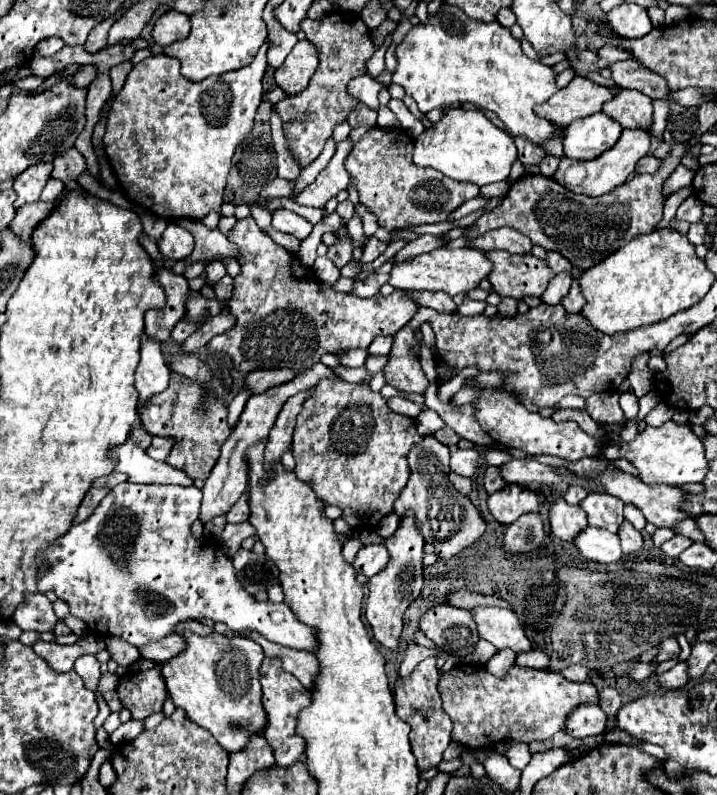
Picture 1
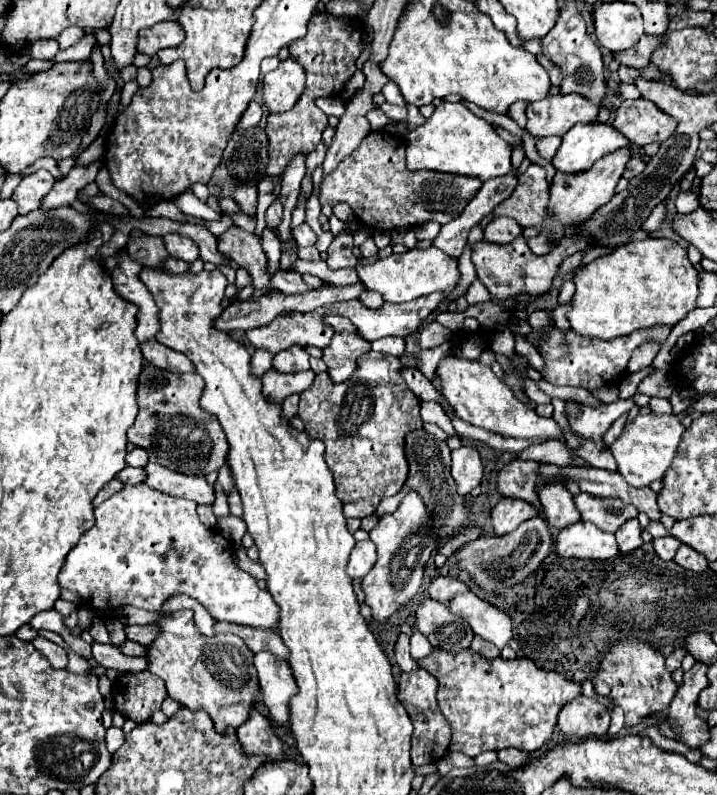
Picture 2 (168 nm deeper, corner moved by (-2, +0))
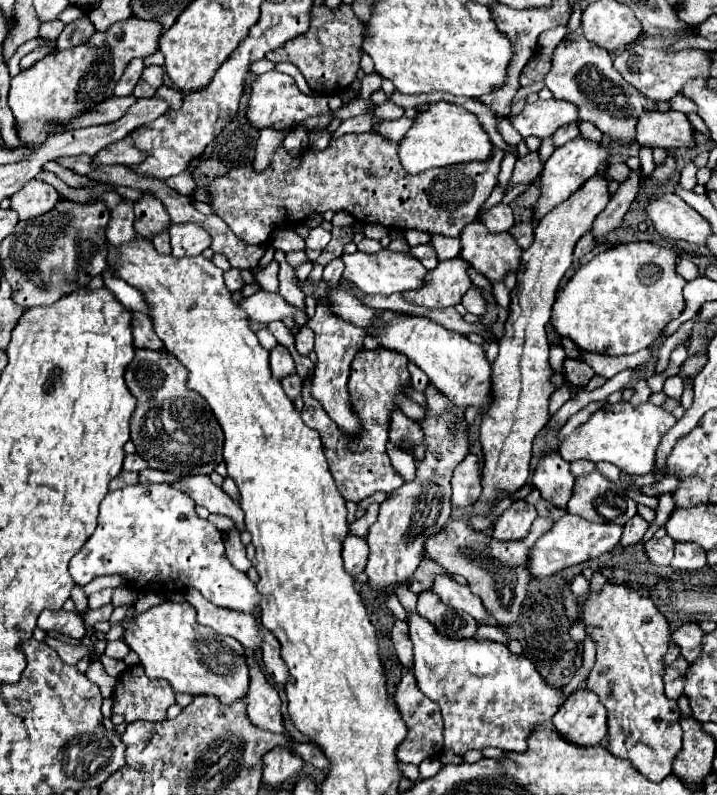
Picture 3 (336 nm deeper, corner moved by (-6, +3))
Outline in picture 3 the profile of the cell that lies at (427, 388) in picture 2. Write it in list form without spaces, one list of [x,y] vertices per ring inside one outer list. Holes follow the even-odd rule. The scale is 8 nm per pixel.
[[[409,362],[409,372],[411,372],[413,388],[415,388],[415,390],[419,390],[419,392],[425,392],[425,388],[427,388],[427,382],[429,382],[427,374],[425,374],[425,372],[423,372],[419,366],[415,366],[413,362]]]

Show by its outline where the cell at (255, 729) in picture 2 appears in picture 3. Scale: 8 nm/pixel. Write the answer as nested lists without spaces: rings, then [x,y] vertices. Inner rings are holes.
[[[249,658],[249,694],[245,696],[247,718],[261,730],[269,732],[285,732],[283,718],[281,718],[281,700],[277,690],[267,682],[265,674],[261,672],[259,664]]]

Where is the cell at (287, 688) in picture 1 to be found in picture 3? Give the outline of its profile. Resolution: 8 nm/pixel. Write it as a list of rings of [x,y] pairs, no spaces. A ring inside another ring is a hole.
[[[265,632],[265,638],[263,638],[263,666],[265,666],[265,672],[271,676],[273,682],[277,684],[287,684],[287,682],[293,682],[287,674],[287,666],[281,658],[281,644],[277,642],[277,638],[271,634],[271,632]]]

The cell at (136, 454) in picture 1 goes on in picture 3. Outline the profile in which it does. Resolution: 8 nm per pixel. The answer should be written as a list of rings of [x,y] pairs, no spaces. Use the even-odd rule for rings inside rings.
[[[183,476],[173,484],[173,488],[185,492],[195,500],[195,504],[205,506],[211,514],[225,514],[235,520],[239,530],[243,530],[243,510],[235,500],[231,500],[219,486],[211,482],[209,476]]]

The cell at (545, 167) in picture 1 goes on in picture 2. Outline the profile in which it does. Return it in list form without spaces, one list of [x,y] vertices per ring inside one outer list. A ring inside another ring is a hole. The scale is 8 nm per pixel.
[[[543,137],[543,139],[537,139],[537,153],[545,161],[551,161],[553,155],[557,153],[559,145],[561,145],[561,137]]]

